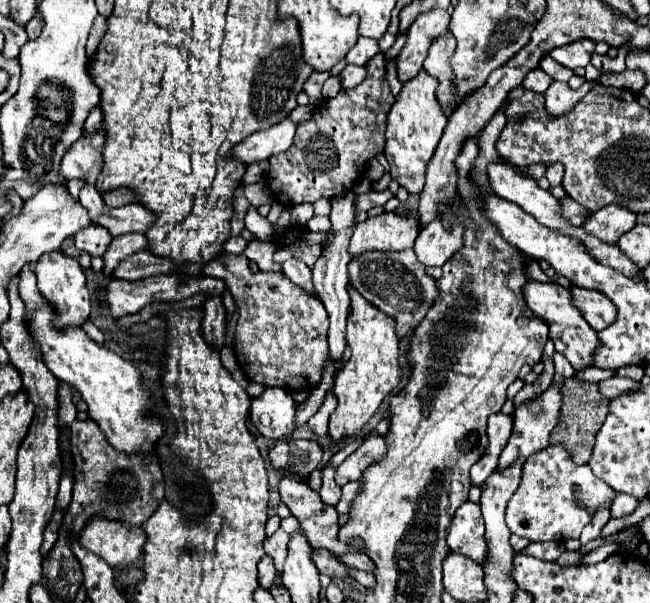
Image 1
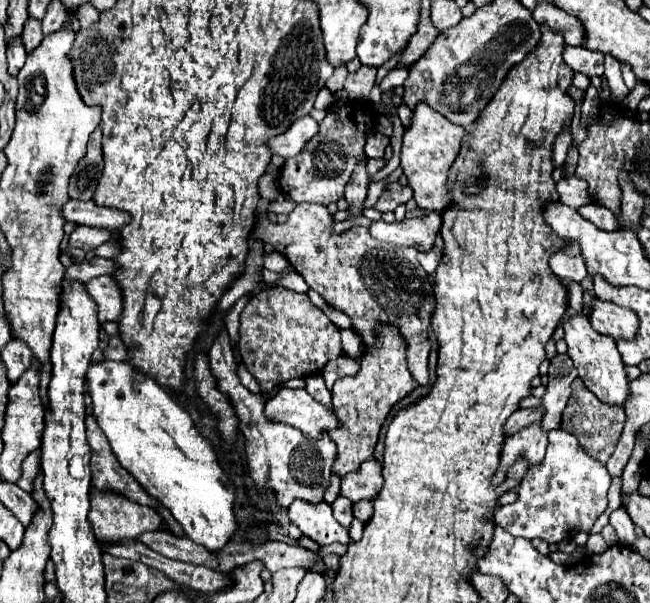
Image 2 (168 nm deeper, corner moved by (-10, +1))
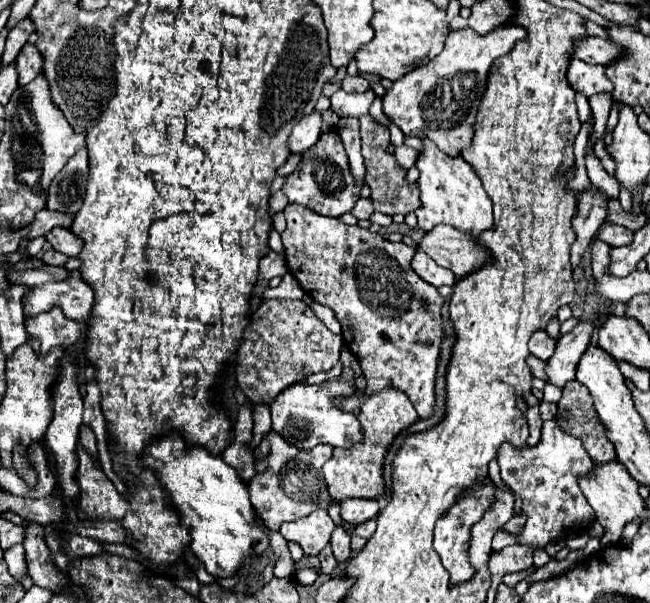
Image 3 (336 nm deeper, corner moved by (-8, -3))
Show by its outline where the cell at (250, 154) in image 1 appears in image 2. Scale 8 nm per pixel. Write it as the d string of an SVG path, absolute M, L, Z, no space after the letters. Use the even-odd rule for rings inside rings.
M306 115L296 119L288 131L284 131L282 135L276 135L268 141L268 149L272 153L282 153L282 157L294 157L302 151L302 147L308 143L308 139L312 139L318 133L316 129L316 121Z

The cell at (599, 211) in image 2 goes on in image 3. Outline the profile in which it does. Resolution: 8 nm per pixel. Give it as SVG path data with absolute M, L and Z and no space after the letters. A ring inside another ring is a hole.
M606 223L602 229L600 229L600 239L604 243L610 243L612 247L618 247L618 245L630 245L632 239L634 239L634 233L626 227L620 227L620 225L614 225L614 223Z

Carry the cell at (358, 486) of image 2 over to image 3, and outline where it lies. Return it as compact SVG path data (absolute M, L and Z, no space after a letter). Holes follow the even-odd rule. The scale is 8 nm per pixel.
M346 499L340 503L340 515L350 525L360 525L378 515L378 501L372 499Z

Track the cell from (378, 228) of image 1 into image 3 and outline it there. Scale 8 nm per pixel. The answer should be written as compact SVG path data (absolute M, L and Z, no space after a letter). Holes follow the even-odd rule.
M438 225L426 233L418 243L418 251L424 251L438 265L450 269L456 279L462 279L492 263L486 247L478 245L478 241L470 239L470 235L450 225Z

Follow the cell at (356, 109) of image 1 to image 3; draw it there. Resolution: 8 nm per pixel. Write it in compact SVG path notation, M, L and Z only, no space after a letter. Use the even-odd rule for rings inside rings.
M336 131L322 133L318 143L310 147L306 153L302 153L300 165L292 175L286 177L286 183L282 187L290 203L308 207L326 217L340 217L348 213L354 207L354 203L360 199L360 189L362 183L356 183L356 179L352 177L342 139Z

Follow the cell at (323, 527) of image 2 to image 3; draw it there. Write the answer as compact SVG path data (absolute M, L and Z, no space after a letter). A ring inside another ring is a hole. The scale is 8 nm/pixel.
M318 509L298 521L284 523L280 527L280 533L286 541L298 543L302 547L304 555L318 555L328 545L334 527L336 525L330 519L328 511Z

